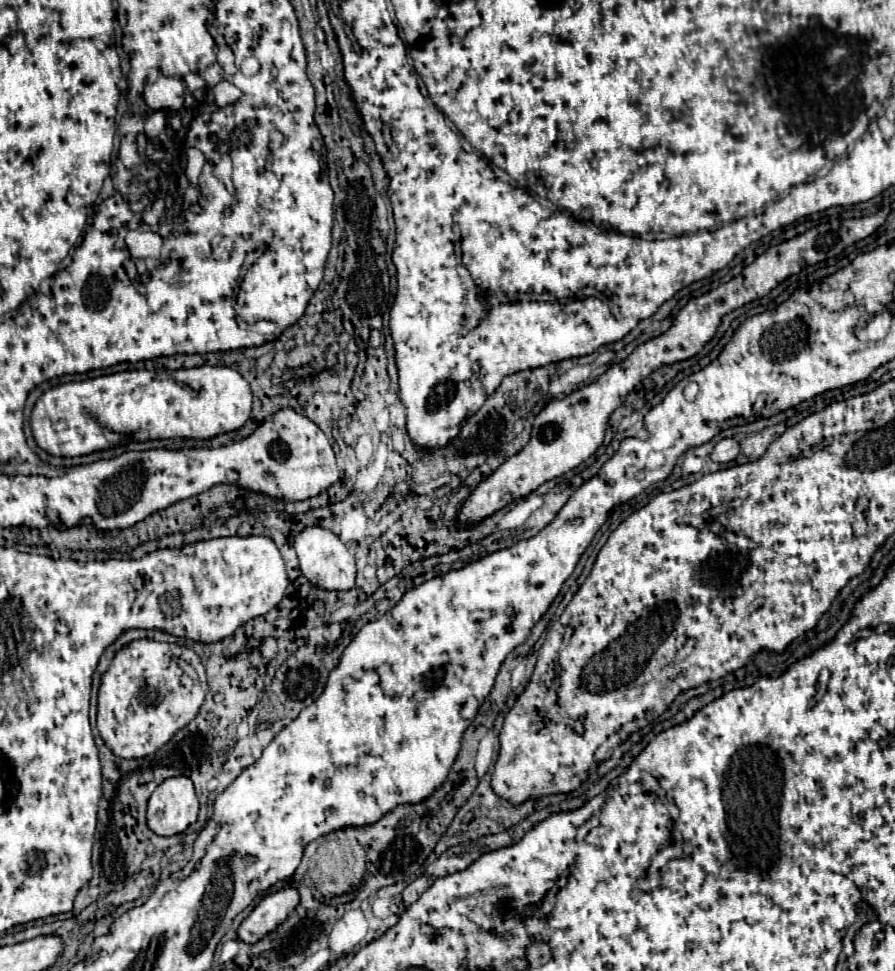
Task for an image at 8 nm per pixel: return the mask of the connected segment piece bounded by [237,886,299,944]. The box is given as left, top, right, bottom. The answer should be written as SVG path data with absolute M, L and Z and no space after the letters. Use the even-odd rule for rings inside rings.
M293 886L267 894L253 908L253 912L241 922L237 932L239 940L247 944L261 940L265 934L269 934L269 930L275 930L295 910L297 902L299 902L299 892Z

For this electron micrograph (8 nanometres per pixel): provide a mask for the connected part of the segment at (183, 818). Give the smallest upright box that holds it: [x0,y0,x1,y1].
[147,776,199,836]

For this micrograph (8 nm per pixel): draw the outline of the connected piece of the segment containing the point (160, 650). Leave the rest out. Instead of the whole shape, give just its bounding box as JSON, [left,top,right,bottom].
[97,638,205,758]

